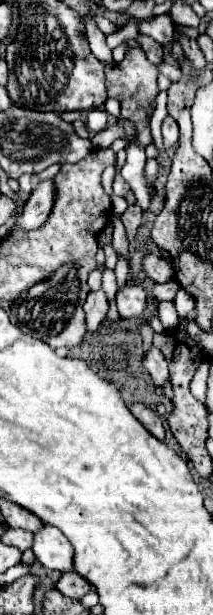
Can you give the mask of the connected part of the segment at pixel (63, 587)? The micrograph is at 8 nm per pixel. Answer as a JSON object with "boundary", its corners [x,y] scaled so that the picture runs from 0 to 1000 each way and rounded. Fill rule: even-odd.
{"boundary":[[[305,930],[305,933],[286,933],[286,940],[268,943],[268,950],[258,950],[258,956],[296,966],[296,969],[324,969],[324,972],[390,972],[418,959],[427,959],[427,950],[399,943],[399,940],[380,940],[380,933],[362,933],[362,930]]]}

